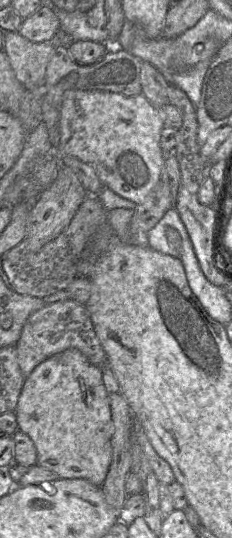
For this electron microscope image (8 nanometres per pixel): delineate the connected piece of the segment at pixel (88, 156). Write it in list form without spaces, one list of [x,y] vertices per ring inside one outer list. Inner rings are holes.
[[[68,90],[63,96],[60,110],[58,146],[53,148],[51,155],[57,156],[59,163],[61,156],[74,156],[91,165],[95,169],[103,186],[108,187],[119,196],[132,201],[136,205],[140,205],[145,201],[146,197],[157,185],[161,178],[161,172],[165,161],[165,155],[160,147],[160,138],[163,128],[164,125],[161,110],[154,106],[142,93],[135,96],[124,96],[123,94],[100,90]]]

